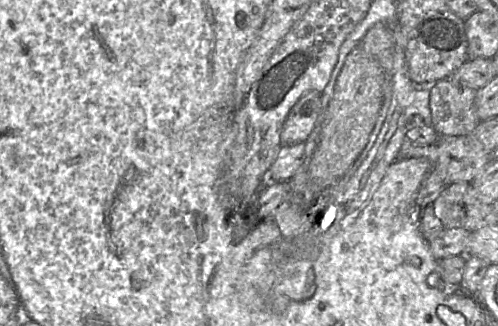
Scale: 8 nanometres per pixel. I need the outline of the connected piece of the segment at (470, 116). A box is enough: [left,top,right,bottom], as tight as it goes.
[430,79,481,136]

